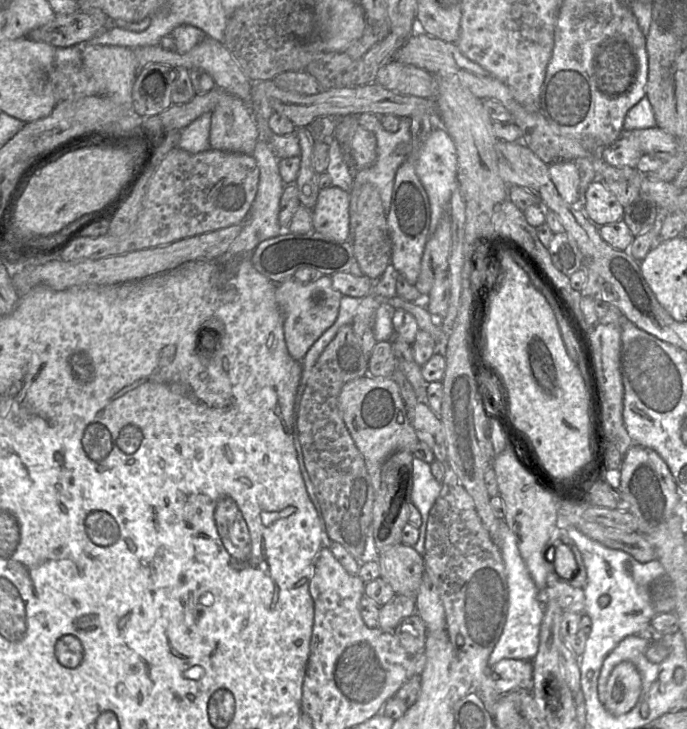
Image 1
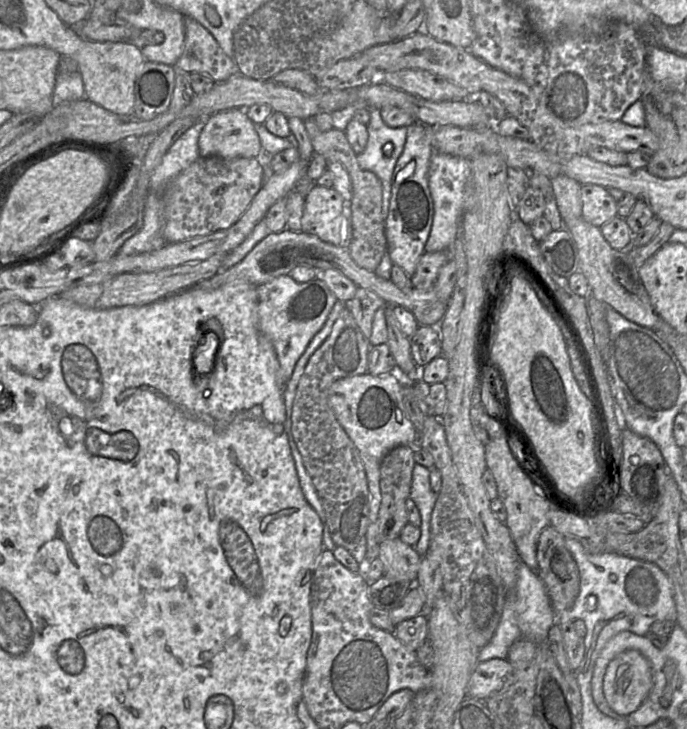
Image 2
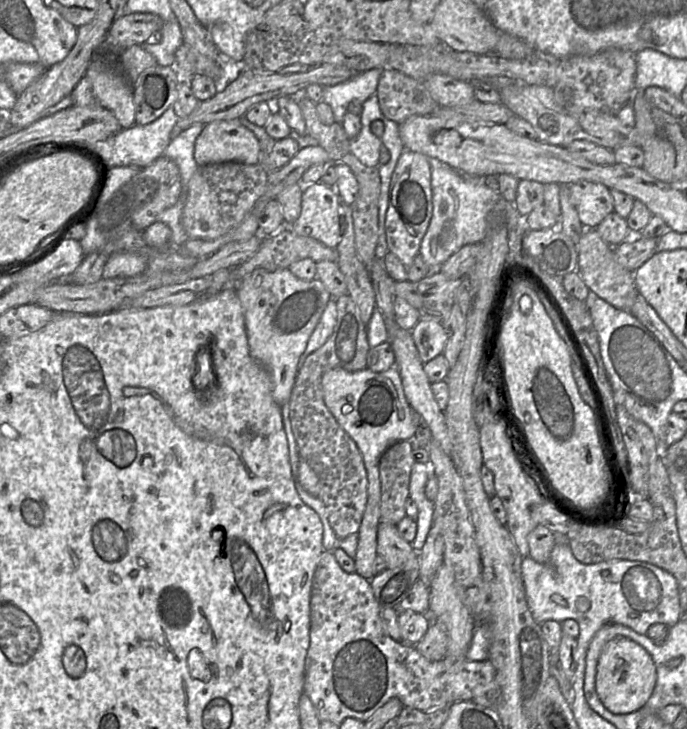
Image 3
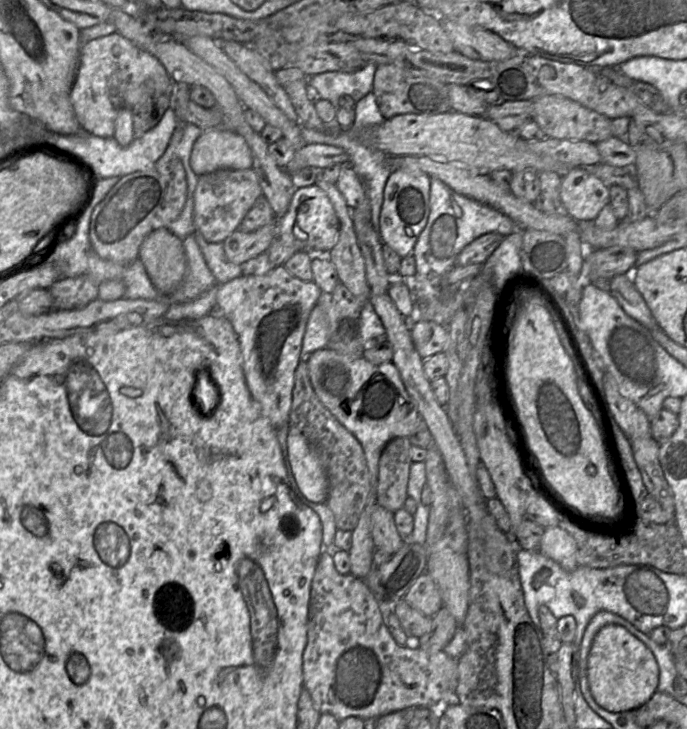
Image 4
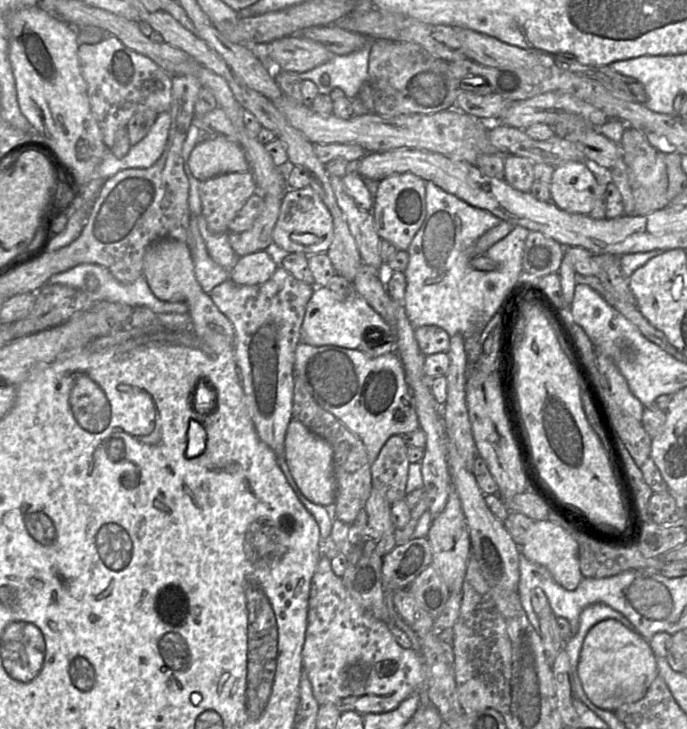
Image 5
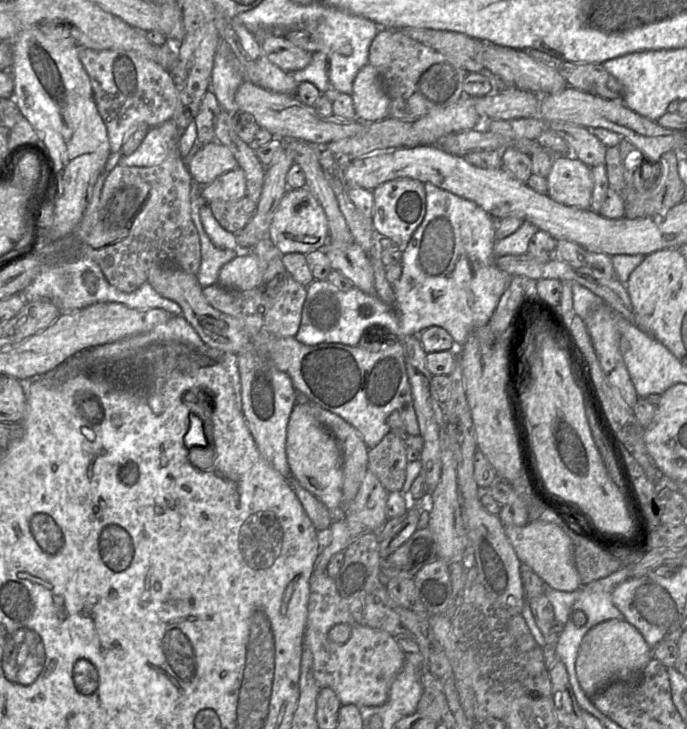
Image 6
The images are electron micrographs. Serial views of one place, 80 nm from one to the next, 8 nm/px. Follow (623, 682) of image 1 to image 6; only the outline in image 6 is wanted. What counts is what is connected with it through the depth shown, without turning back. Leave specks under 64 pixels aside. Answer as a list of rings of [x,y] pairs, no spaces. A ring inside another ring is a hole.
[[[611,619],[597,624],[583,637],[575,673],[581,689],[591,698],[612,682],[631,680],[638,676],[652,657],[652,648],[636,628],[625,620]]]

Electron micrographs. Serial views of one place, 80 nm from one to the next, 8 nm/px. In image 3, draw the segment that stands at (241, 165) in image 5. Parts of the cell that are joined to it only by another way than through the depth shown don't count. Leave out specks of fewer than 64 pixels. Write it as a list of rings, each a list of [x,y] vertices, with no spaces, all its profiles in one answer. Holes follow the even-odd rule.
[[[217,120],[206,124],[197,137],[194,159],[199,167],[223,162],[259,163],[260,143],[241,121]]]

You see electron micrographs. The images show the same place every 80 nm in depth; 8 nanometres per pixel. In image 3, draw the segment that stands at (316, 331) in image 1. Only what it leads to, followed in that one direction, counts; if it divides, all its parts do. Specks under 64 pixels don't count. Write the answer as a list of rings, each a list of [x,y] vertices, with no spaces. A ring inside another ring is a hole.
[[[288,269],[251,274],[235,288],[244,312],[250,354],[269,373],[272,396],[281,407],[290,400],[300,356],[332,296],[319,279],[301,280]]]

